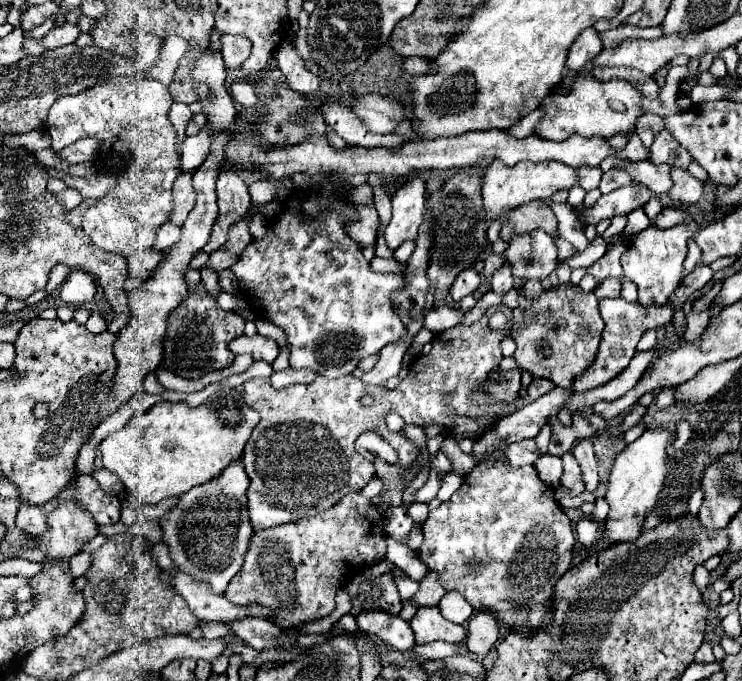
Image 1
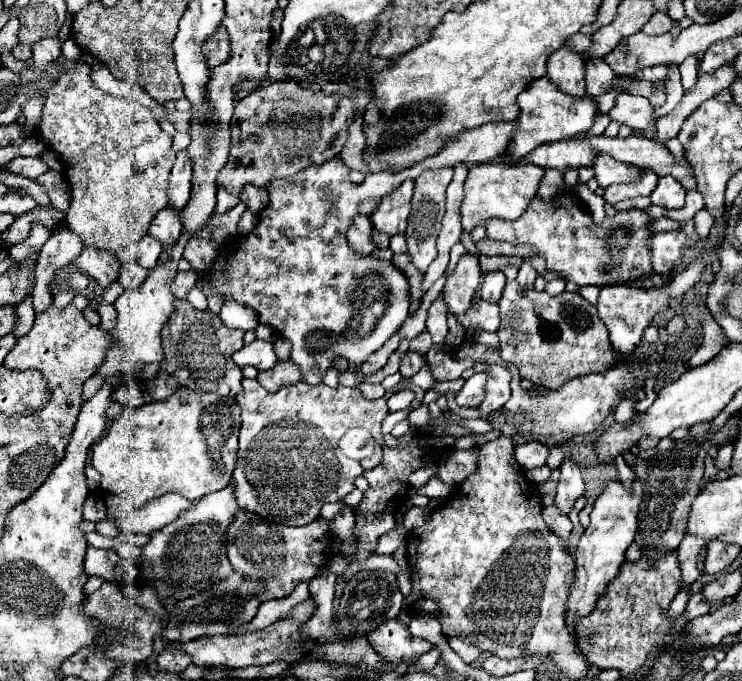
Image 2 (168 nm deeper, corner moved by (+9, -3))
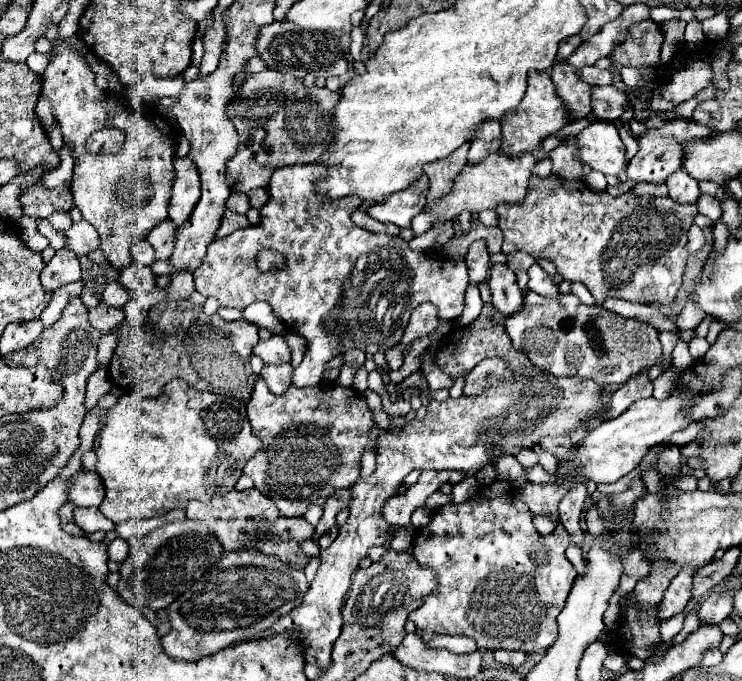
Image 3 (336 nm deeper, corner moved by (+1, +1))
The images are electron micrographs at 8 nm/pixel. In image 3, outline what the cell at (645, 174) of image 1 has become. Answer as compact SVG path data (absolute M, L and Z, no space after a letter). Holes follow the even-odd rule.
M595 120L577 136L571 136L579 146L579 160L605 176L619 176L625 170L623 142L613 122Z

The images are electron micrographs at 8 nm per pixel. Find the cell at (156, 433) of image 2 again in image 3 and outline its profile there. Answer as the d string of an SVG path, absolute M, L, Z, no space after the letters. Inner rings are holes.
M179 378L167 382L157 398L141 398L133 392L123 394L117 404L105 412L105 426L99 434L95 468L107 490L99 510L115 524L121 524L125 520L165 516L173 508L185 508L189 500L213 500L233 490L247 460L259 448L261 440L251 432L243 400L213 392L197 392Z

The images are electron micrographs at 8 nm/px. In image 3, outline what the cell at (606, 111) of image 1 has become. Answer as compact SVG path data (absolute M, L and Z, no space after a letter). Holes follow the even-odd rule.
M531 72L527 78L527 92L525 92L521 104L515 108L515 112L507 112L507 116L503 116L503 120L501 120L503 152L509 150L513 156L531 152L531 150L539 148L547 136L557 134L561 130L561 126L565 126L567 122L569 122L569 112L563 108L563 102L555 94L555 86L551 82L549 72Z

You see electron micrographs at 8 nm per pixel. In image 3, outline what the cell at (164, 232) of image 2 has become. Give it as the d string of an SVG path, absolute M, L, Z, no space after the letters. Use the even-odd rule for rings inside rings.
M165 220L163 224L155 226L149 236L147 242L153 246L155 250L155 260L167 260L173 252L173 238L175 238L175 226L171 224L171 220Z

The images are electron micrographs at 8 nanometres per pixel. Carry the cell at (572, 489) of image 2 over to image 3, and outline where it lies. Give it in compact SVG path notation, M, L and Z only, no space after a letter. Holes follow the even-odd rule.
M577 484L575 490L571 490L559 504L559 514L561 514L561 524L571 536L573 544L583 544L583 530L579 528L579 516L583 512L583 500L587 496L585 484Z

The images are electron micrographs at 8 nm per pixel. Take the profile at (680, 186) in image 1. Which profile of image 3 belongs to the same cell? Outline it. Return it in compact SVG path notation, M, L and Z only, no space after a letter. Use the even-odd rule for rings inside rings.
M679 168L671 176L667 176L667 186L669 186L669 196L673 200L679 200L681 204L693 204L693 202L697 202L699 194L701 194L697 180L687 176L687 172L683 172L683 168Z

